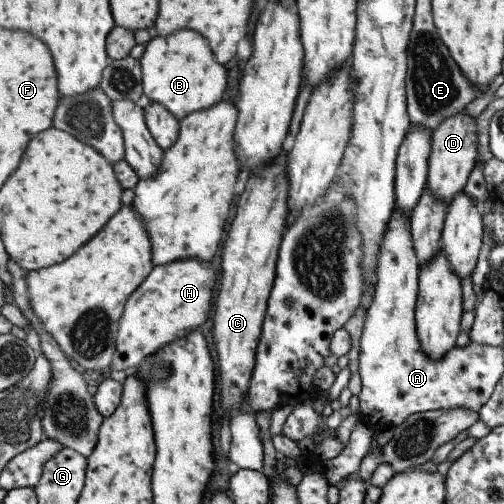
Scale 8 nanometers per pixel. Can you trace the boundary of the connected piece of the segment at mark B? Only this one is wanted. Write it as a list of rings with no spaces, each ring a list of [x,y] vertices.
[[[181,29],[169,35],[153,34],[144,44],[144,51],[138,61],[142,103],[158,103],[177,120],[189,113],[212,107],[223,96],[225,68],[215,62],[206,40],[194,30]]]

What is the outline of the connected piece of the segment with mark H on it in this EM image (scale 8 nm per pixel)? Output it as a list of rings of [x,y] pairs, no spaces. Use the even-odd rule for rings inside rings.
[[[183,259],[153,266],[123,305],[111,370],[133,371],[146,356],[195,331],[207,320],[207,312],[215,298],[213,288],[215,272],[205,262]]]

